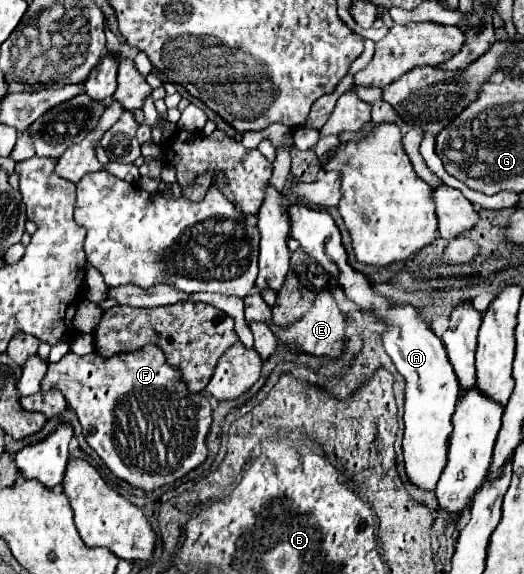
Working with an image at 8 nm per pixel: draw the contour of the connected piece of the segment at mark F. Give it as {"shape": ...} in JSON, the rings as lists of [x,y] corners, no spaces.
{"shape":[[[146,344],[144,348],[128,354],[116,354],[112,358],[100,356],[96,352],[88,356],[76,356],[74,352],[68,352],[60,362],[48,364],[48,372],[40,384],[40,392],[48,390],[60,390],[64,394],[68,406],[76,412],[82,424],[88,446],[102,458],[102,462],[112,470],[114,476],[134,488],[152,492],[166,484],[174,484],[188,472],[202,466],[208,456],[206,436],[212,426],[214,408],[202,394],[194,394],[188,390],[180,376],[180,370],[168,364],[164,352],[154,344]]]}

